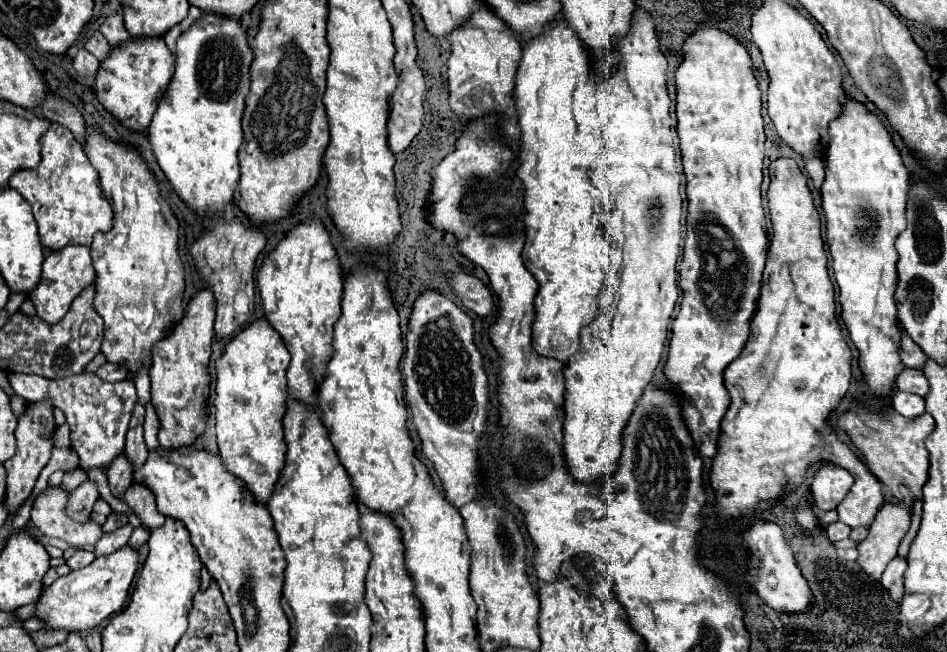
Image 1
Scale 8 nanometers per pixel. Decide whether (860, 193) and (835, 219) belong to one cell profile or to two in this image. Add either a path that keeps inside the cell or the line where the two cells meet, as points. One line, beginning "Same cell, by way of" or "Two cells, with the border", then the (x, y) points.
Same cell, by way of (847, 212), (835, 217)

